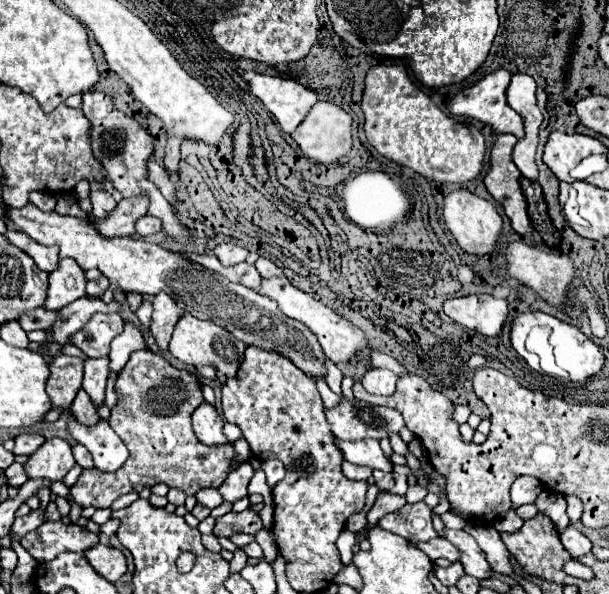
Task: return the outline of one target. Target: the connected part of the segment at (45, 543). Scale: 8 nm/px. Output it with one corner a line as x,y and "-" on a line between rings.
45,522
37,530
25,534
21,544
39,562
49,562
61,552
85,552
99,542
99,536
77,524

